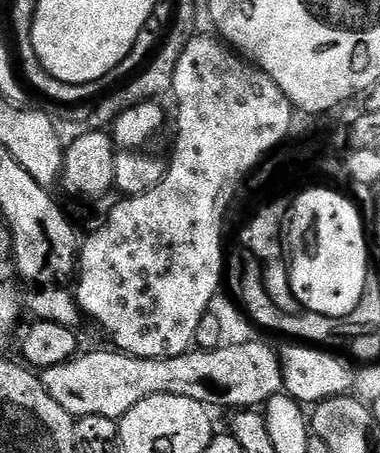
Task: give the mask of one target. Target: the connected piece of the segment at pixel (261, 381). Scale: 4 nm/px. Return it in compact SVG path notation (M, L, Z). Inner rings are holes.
M252 340L238 346L220 346L217 349L192 349L174 357L131 357L128 354L109 349L94 351L86 355L79 354L58 367L43 370L44 390L65 407L73 418L102 415L104 418L119 420L126 411L136 406L150 395L172 394L182 398L194 399L209 407L228 407L230 411L241 408L257 408L267 404L268 400L283 392L284 373L281 371L279 354L264 343Z

